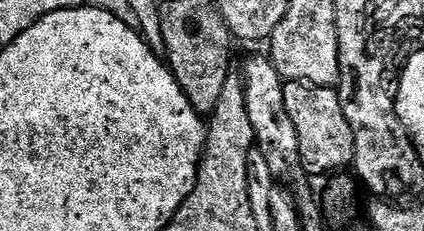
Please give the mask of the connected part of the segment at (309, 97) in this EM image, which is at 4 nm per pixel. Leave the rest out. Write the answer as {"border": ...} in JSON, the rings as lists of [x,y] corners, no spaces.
{"border":[[[291,80],[285,86],[285,101],[287,114],[291,114],[291,122],[295,122],[299,138],[300,171],[306,177],[314,178],[313,176],[328,177],[330,174],[348,169],[353,163],[355,138],[347,118],[344,117],[338,89],[333,86],[303,84],[300,80]]]}

